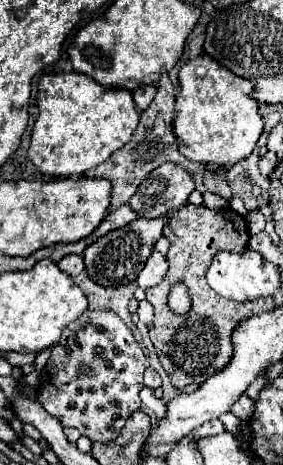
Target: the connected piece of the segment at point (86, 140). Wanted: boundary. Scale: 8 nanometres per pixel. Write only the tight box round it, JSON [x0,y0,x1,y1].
[29,73,139,177]

